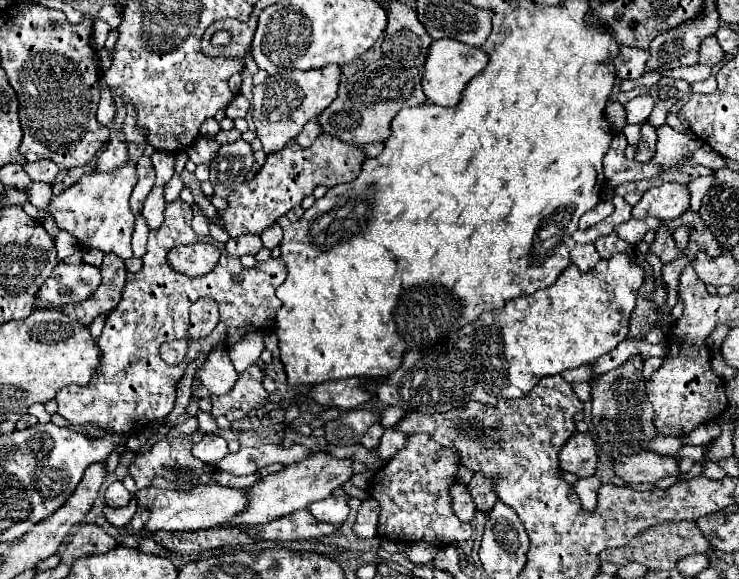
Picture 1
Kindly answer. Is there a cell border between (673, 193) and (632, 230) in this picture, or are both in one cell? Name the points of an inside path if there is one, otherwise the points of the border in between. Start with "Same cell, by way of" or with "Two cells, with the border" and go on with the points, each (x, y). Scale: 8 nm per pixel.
Two cells, with the border (633, 217), (635, 219), (654, 217), (659, 218), (662, 222)

